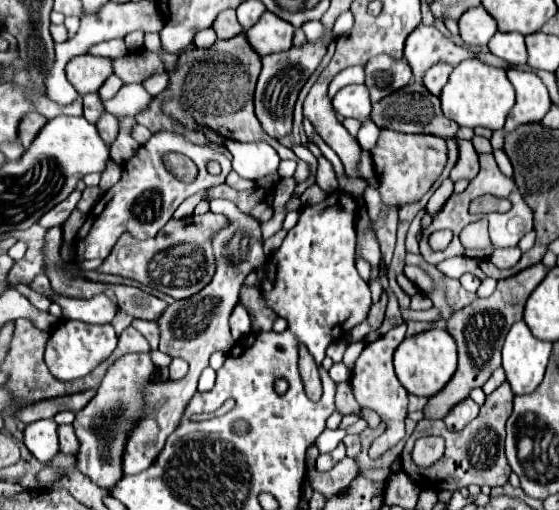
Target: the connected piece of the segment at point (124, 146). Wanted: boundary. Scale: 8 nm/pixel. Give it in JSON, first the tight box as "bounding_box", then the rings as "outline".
{"bounding_box":[111,118,139,164],"outline":[[[119,118],[119,136],[111,146],[111,158],[117,164],[127,162],[133,156],[133,152],[139,150],[139,144],[129,136],[131,126],[135,126],[135,124],[137,124],[135,118]]]}

